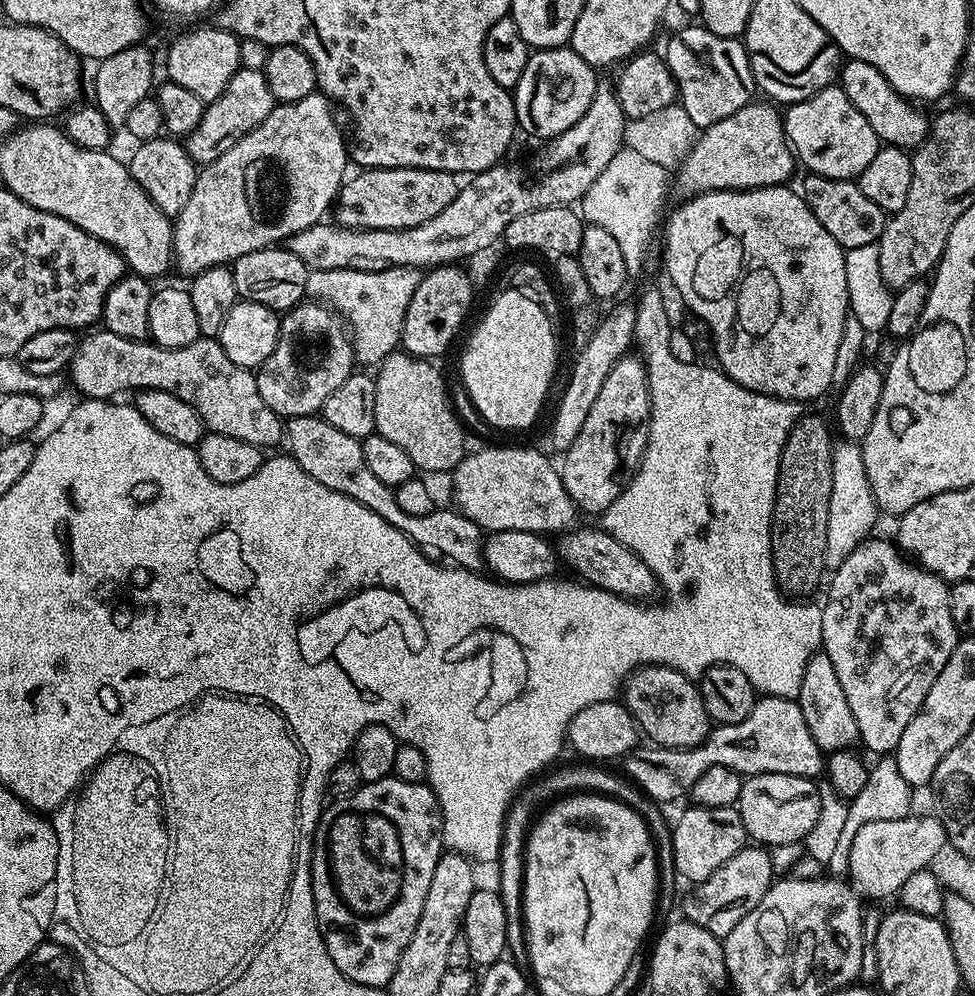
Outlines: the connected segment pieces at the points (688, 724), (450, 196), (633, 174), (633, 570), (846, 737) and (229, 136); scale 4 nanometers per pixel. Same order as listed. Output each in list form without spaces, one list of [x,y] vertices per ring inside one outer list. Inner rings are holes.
[[[645,664],[636,669],[623,685],[622,703],[635,718],[637,729],[643,735],[645,732],[653,745],[662,748],[696,748],[708,737],[710,721],[700,697],[700,689],[677,668]]]
[[[369,168],[367,170],[357,171],[357,176],[345,179],[340,194],[336,198],[334,205],[335,223],[341,224],[343,228],[365,228],[366,230],[406,230],[410,226],[422,226],[422,222],[430,222],[430,218],[434,218],[434,214],[442,214],[442,210],[446,210],[446,206],[450,206],[450,202],[454,202],[458,191],[457,177],[451,172],[443,172],[442,170],[426,170],[425,168]]]
[[[624,146],[610,158],[610,166],[594,178],[594,186],[590,186],[583,200],[579,201],[579,211],[588,224],[597,224],[602,230],[614,234],[622,249],[622,258],[626,258],[629,277],[636,278],[644,268],[644,259],[652,244],[652,230],[668,192],[670,196],[669,169]]]
[[[598,528],[573,529],[569,534],[563,535],[557,543],[557,555],[577,573],[574,573],[585,583],[595,588],[602,588],[608,593],[614,593],[624,600],[648,602],[658,592],[658,581],[655,574],[642,562],[642,558],[633,548],[621,543],[605,529]],[[652,596],[652,597],[651,597]]]
[[[823,650],[816,652],[810,662],[806,662],[806,674],[802,674],[798,703],[802,718],[806,718],[806,726],[810,726],[810,734],[814,734],[814,742],[818,742],[821,752],[843,752],[851,749],[860,740],[858,722],[854,712],[850,710],[847,691],[842,690],[838,671],[834,670],[832,661]]]
[[[241,68],[234,74],[234,78],[230,78],[222,95],[205,107],[202,122],[198,122],[198,126],[194,126],[194,130],[186,137],[189,158],[197,166],[213,164],[222,158],[222,154],[226,154],[226,150],[230,150],[230,146],[257,128],[272,113],[273,107],[274,101],[264,73]]]

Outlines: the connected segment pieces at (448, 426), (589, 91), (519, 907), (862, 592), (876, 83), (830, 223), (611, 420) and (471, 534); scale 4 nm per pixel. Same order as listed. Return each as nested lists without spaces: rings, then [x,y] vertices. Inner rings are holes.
[[[403,350],[391,352],[381,360],[375,373],[374,422],[382,438],[402,446],[410,454],[410,462],[421,473],[451,473],[464,461],[464,428],[448,401],[448,388],[444,376],[432,360],[422,360]]]
[[[571,47],[541,48],[533,51],[526,62],[526,70],[522,70],[522,78],[518,78],[518,86],[514,89],[516,102],[516,123],[519,131],[529,132],[537,136],[540,142],[547,142],[553,136],[560,136],[590,106],[596,93],[598,77],[594,68],[584,61]]]
[[[592,762],[576,763],[580,764],[572,764],[569,768],[553,767],[547,774],[533,779],[531,783],[520,789],[518,795],[508,805],[508,815],[504,817],[504,840],[500,843],[500,859],[498,861],[498,869],[500,868],[498,891],[502,902],[506,906],[506,922],[508,923],[506,938],[508,939],[510,959],[513,964],[525,970],[531,969],[532,966],[530,950],[528,949],[528,933],[524,927],[524,902],[522,899],[528,833],[541,809],[549,802],[555,801],[558,794],[595,794],[630,806],[630,810],[634,810],[634,814],[638,814],[648,823],[648,833],[652,835],[656,846],[656,867],[659,879],[661,881],[672,880],[677,879],[678,876],[676,863],[674,862],[672,824],[670,820],[664,817],[665,809],[656,801],[651,800],[638,785],[632,783],[627,776],[619,771],[616,771],[617,773],[611,772],[608,769],[611,767],[597,766]]]
[[[869,538],[849,554],[846,562],[838,566],[827,581],[828,601],[822,607],[822,638],[825,636],[908,636],[908,656],[916,656],[920,660],[920,668],[912,668],[908,672],[908,684],[904,688],[896,688],[892,684],[892,696],[884,700],[884,712],[876,716],[876,754],[895,753],[898,742],[912,721],[920,716],[922,702],[926,702],[926,694],[930,686],[934,686],[934,678],[942,674],[942,666],[956,649],[958,633],[954,626],[954,618],[950,618],[950,584],[934,572],[927,572],[919,564],[905,557],[899,547],[891,539],[876,540]]]
[[[845,59],[838,72],[838,84],[844,89],[846,98],[850,98],[850,102],[854,102],[854,106],[862,114],[862,118],[866,118],[866,122],[870,122],[870,126],[874,126],[874,134],[878,134],[881,142],[893,148],[905,150],[919,148],[920,143],[928,134],[929,117],[927,115],[924,117],[916,109],[919,107],[908,97],[898,94],[886,82],[884,75],[878,70],[874,70],[874,66],[870,66],[870,62]]]
[[[811,174],[805,177],[802,195],[806,206],[810,206],[814,218],[822,222],[826,234],[830,234],[834,242],[838,242],[841,248],[847,250],[867,244],[876,244],[879,241],[886,223],[886,214],[874,202],[870,202],[866,194],[862,194],[856,180],[835,180]]]
[[[635,355],[624,356],[612,367],[610,374],[606,374],[606,382],[602,382],[598,399],[594,401],[594,407],[586,417],[582,430],[578,430],[578,438],[574,438],[572,445],[563,453],[564,485],[581,513],[604,513],[634,479],[644,457],[652,403],[648,371],[643,359]]]
[[[323,415],[291,417],[287,421],[286,432],[290,440],[292,436],[292,459],[298,462],[298,466],[302,466],[302,470],[306,470],[306,474],[310,474],[310,478],[314,478],[314,482],[322,482],[322,486],[338,490],[338,494],[346,494],[362,502],[362,506],[374,510],[374,514],[386,518],[386,522],[404,533],[425,558],[433,562],[451,562],[457,568],[465,568],[467,572],[480,572],[485,567],[486,533],[483,528],[451,507],[440,506],[435,512],[421,516],[406,514],[406,510],[398,506],[395,491],[386,486],[386,482],[381,482],[371,472],[370,466],[366,466],[363,443],[350,434],[342,434],[342,430],[335,426],[330,426]]]

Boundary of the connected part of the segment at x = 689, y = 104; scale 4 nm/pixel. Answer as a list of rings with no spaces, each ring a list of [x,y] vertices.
[[[703,26],[680,28],[669,38],[662,55],[676,83],[678,103],[698,130],[730,118],[753,99],[752,71],[743,39],[719,36]]]

